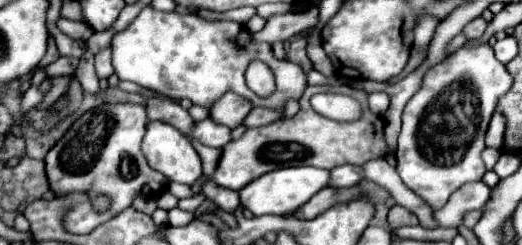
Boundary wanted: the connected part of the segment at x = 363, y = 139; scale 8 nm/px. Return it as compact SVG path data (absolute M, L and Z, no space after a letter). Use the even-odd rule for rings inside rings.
M308 86L300 100L300 110L294 118L276 120L268 126L246 130L240 140L234 140L224 148L220 164L214 172L214 182L230 190L242 190L258 176L286 166L316 166L316 168L332 170L344 164L366 164L368 160L386 158L388 154L390 148L384 138L384 120L370 112L366 92L356 90L352 86ZM330 90L356 98L364 108L364 116L356 122L334 122L314 112L310 106L310 98L318 92L330 92Z

